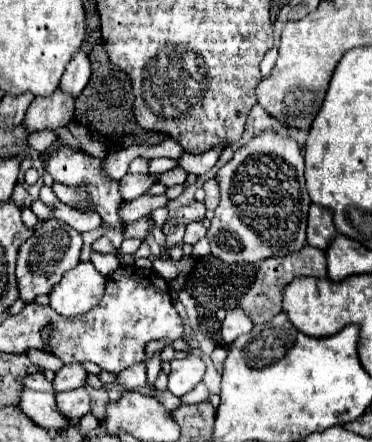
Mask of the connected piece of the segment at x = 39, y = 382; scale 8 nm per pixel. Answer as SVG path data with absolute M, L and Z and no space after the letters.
M36 372L36 374L30 374L24 378L24 384L26 388L32 388L32 390L38 390L38 392L50 392L52 390L52 382L48 382L44 378L44 372Z

